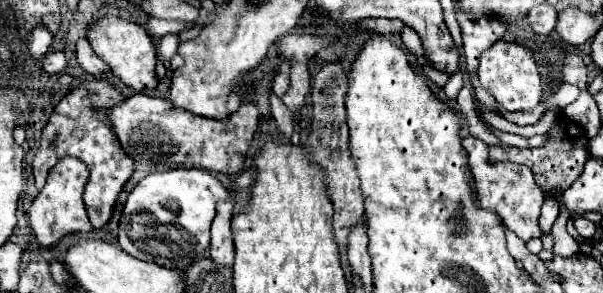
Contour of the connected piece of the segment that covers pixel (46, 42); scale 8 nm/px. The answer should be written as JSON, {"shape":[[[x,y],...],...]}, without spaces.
{"shape":[[[37,24],[37,26],[33,28],[33,40],[31,40],[31,58],[41,58],[41,56],[45,56],[47,48],[51,46],[51,40],[53,40],[51,32],[49,32],[49,30],[47,30],[43,24]]]}

